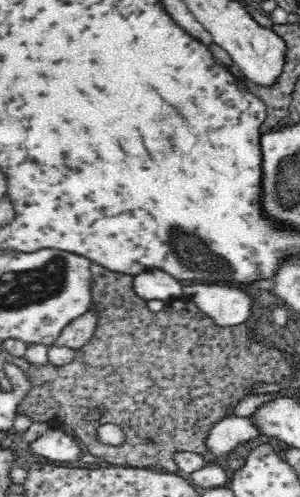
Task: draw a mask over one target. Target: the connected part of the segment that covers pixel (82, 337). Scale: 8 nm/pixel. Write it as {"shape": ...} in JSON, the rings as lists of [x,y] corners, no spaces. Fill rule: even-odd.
{"shape":[[[92,302],[91,307],[86,312],[76,316],[70,324],[63,328],[60,336],[55,340],[55,345],[72,349],[84,346],[92,338],[98,319],[97,307]]]}

